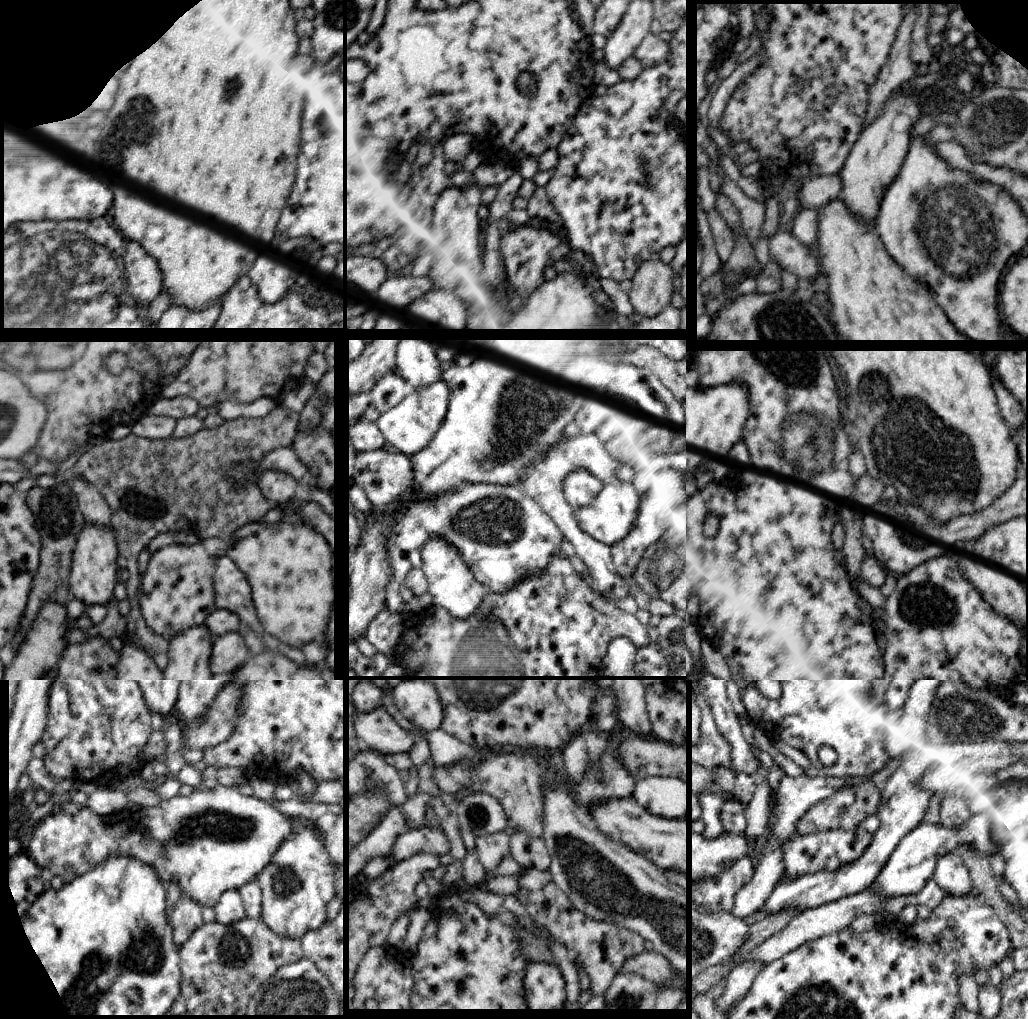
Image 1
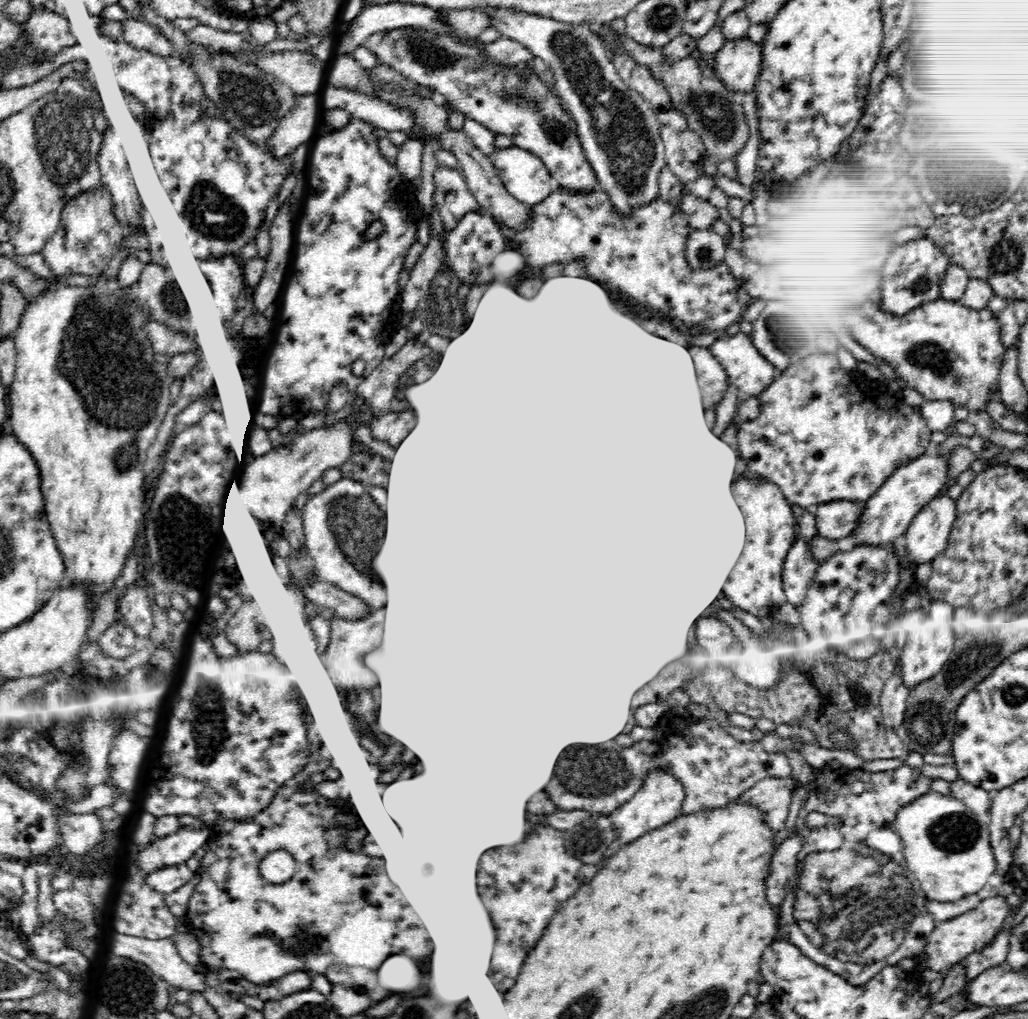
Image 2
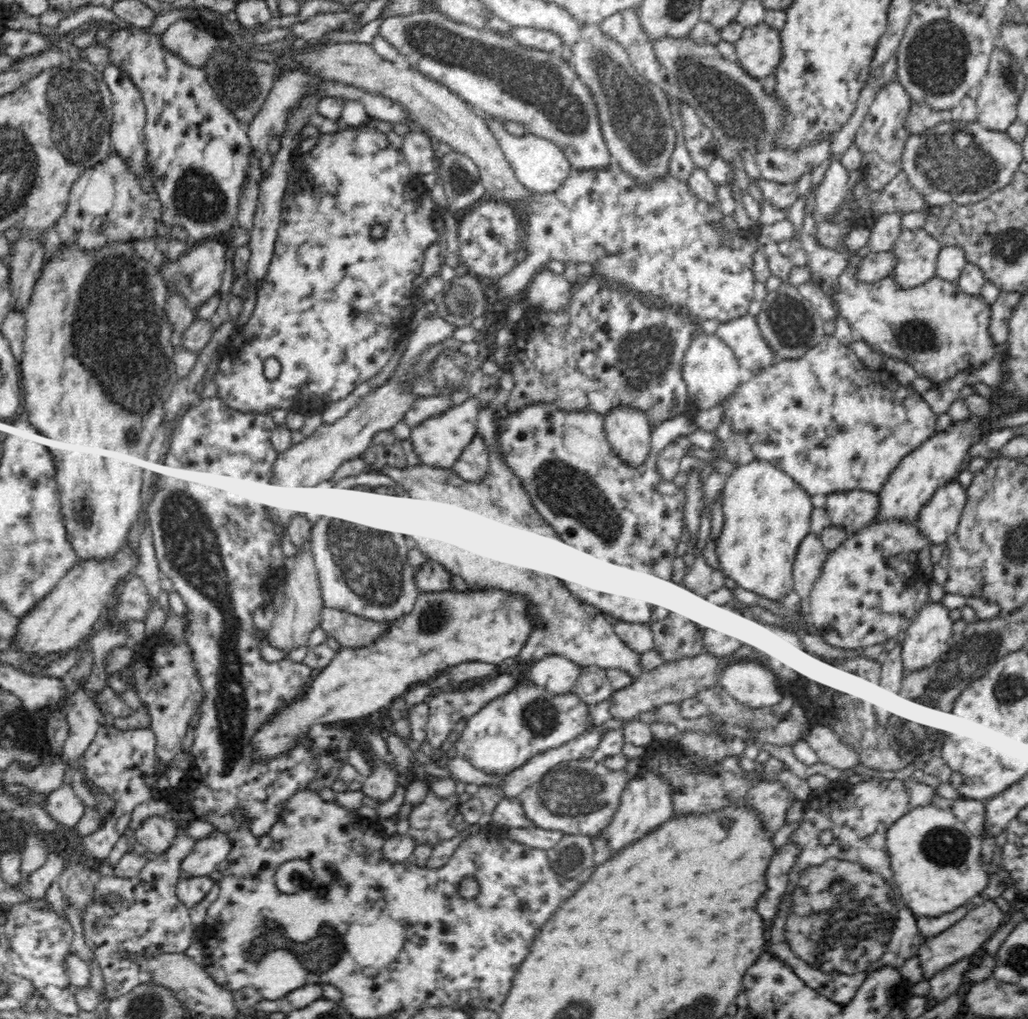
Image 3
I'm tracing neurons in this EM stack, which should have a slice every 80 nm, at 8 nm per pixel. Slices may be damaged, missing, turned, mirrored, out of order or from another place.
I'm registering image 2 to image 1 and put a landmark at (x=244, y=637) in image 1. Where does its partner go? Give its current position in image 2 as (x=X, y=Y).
(x=810, y=525)

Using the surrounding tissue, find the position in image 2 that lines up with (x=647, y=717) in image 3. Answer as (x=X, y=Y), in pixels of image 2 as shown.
(x=662, y=701)

